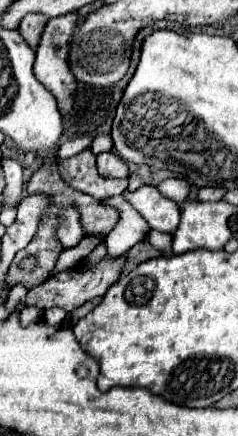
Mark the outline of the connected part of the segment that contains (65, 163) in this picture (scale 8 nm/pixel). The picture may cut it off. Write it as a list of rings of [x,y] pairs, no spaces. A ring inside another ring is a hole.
[[[82,150],[80,154],[60,160],[58,172],[62,180],[84,194],[94,196],[96,200],[106,200],[116,194],[122,194],[128,188],[128,178],[124,180],[108,180],[102,178],[96,170],[96,156],[92,150]]]

